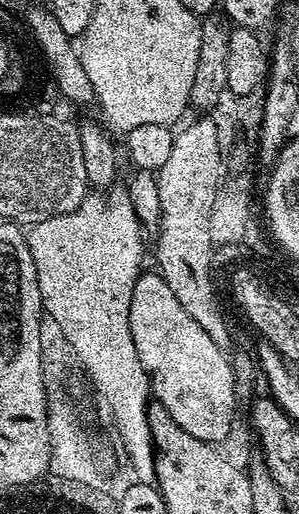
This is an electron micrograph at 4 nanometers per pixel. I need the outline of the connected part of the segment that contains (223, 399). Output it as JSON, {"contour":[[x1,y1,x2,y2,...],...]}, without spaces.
{"contour":[[157,272,139,273,136,288,132,292,130,305,130,331,132,340,136,344,138,359,146,369,150,378,153,397,158,397,158,402,163,411,170,415,170,419,184,432,196,436,201,442,219,444,230,434,230,421,234,418,234,386,236,379,231,359,223,347,216,345,212,336,184,312,184,304,176,300,172,288]]}

